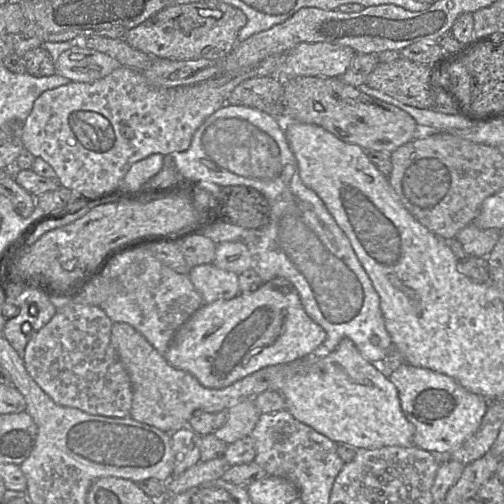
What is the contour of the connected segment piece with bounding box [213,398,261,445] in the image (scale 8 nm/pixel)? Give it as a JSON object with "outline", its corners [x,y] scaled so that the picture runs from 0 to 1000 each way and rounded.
{"outline":[[[498,790],[476,794],[450,813],[452,833],[438,849],[423,855],[423,863],[454,883],[496,865],[518,819]]]}

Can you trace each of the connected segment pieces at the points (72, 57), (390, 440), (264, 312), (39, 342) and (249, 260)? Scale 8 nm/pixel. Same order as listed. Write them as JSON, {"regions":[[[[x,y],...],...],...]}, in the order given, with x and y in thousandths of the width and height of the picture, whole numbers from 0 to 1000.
{"regions":[[[[161,83],[121,105],[109,121],[111,147],[127,151],[143,163],[169,165],[202,157],[240,131],[242,127],[234,119],[192,99],[173,95]]],[[[683,671],[659,698],[639,702],[629,732],[571,754],[558,780],[567,794],[567,813],[587,833],[669,883],[706,891],[821,883],[823,847],[796,812],[788,770],[714,702],[692,671]]],[[[548,550],[520,562],[508,577],[405,603],[353,653],[323,706],[339,726],[383,744],[401,766],[440,772],[520,730],[637,696],[647,669],[645,655],[603,615],[583,565],[569,554]]],[[[145,593],[113,613],[103,633],[60,671],[46,716],[50,730],[77,768],[115,804],[159,812],[181,823],[246,829],[258,821],[264,792],[262,760],[244,720],[220,683],[224,637],[188,605]]],[[[478,480],[431,484],[423,522],[429,530],[476,546],[502,530],[502,508],[492,488]]]]}

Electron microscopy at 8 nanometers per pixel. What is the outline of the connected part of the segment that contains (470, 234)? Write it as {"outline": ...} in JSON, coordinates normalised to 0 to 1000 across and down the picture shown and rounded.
{"outline":[[[933,442],[903,470],[929,508],[966,510],[994,468],[986,454],[954,454]]]}

